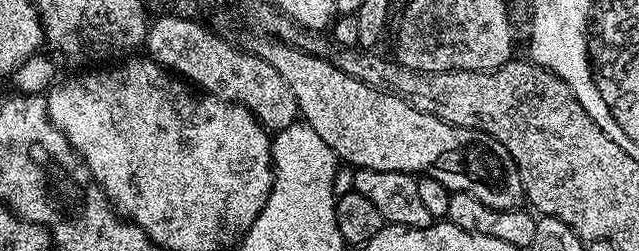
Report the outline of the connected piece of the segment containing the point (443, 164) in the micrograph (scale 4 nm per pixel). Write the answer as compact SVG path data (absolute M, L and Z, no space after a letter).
M254 34L249 38L253 39L243 44L244 50L267 61L287 81L297 98L300 118L327 141L342 164L350 163L353 169L383 169L443 181L450 193L471 193L471 197L479 197L491 209L511 209L526 202L519 168L495 137L423 113L399 96L377 91L343 73L329 59L303 53L290 43L280 43L268 35Z

